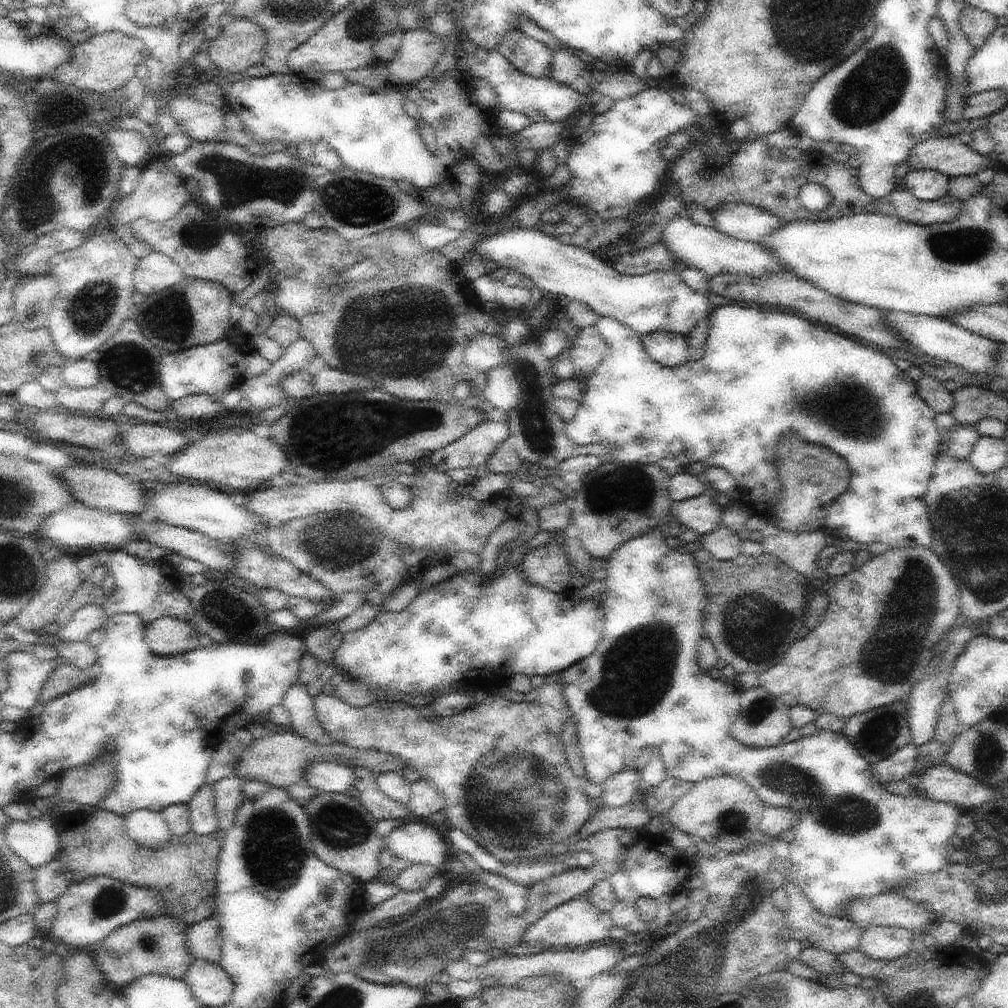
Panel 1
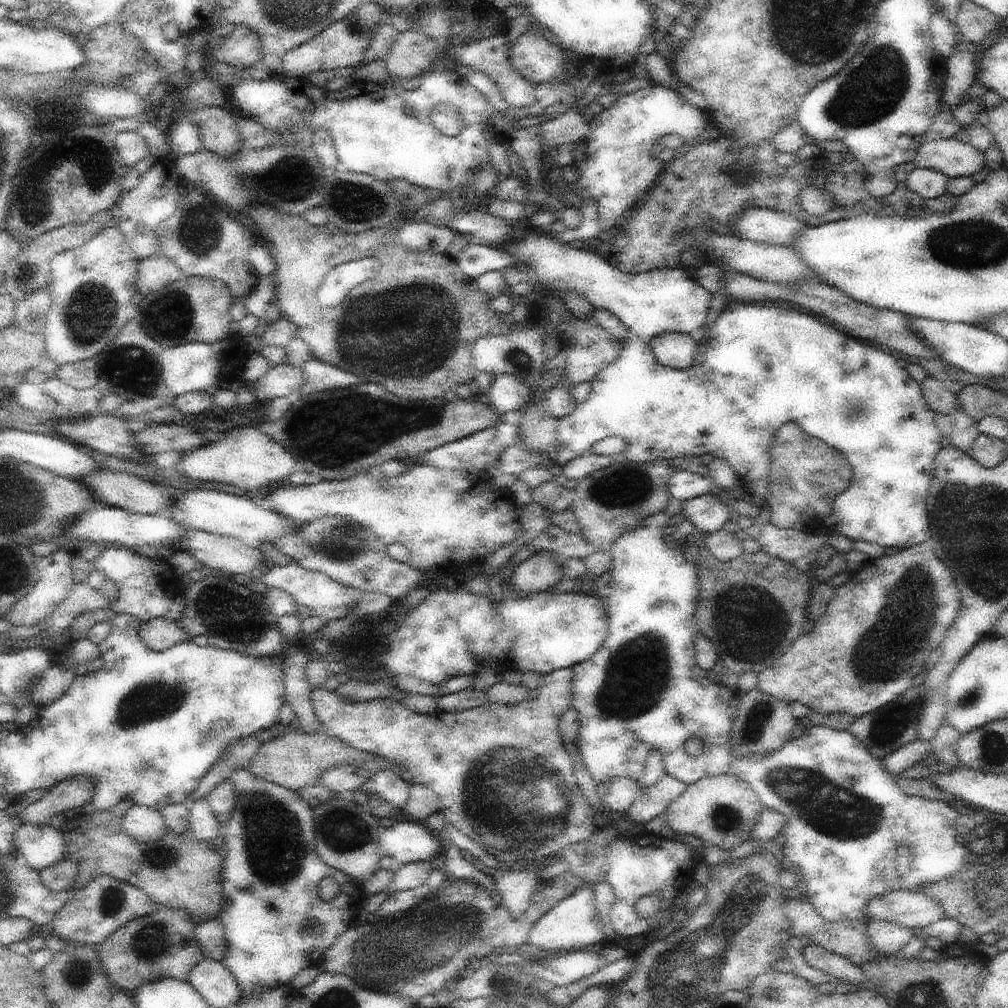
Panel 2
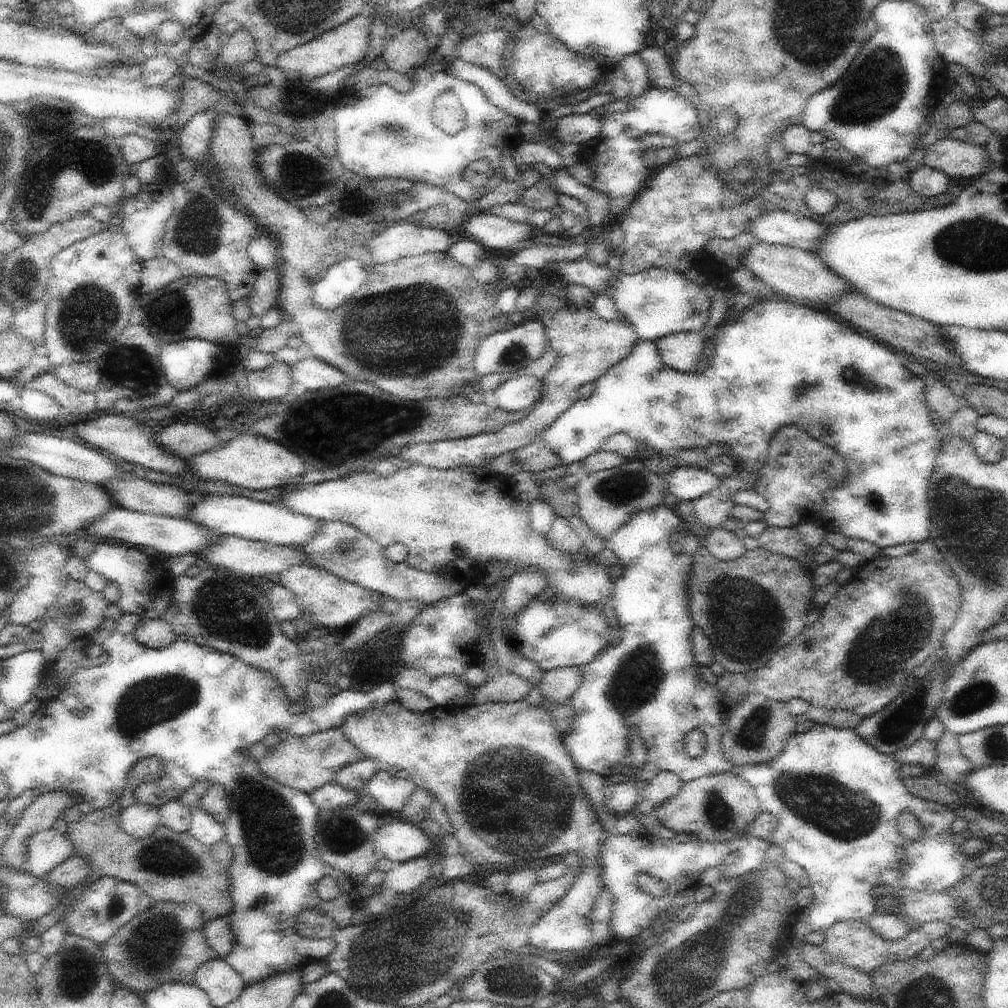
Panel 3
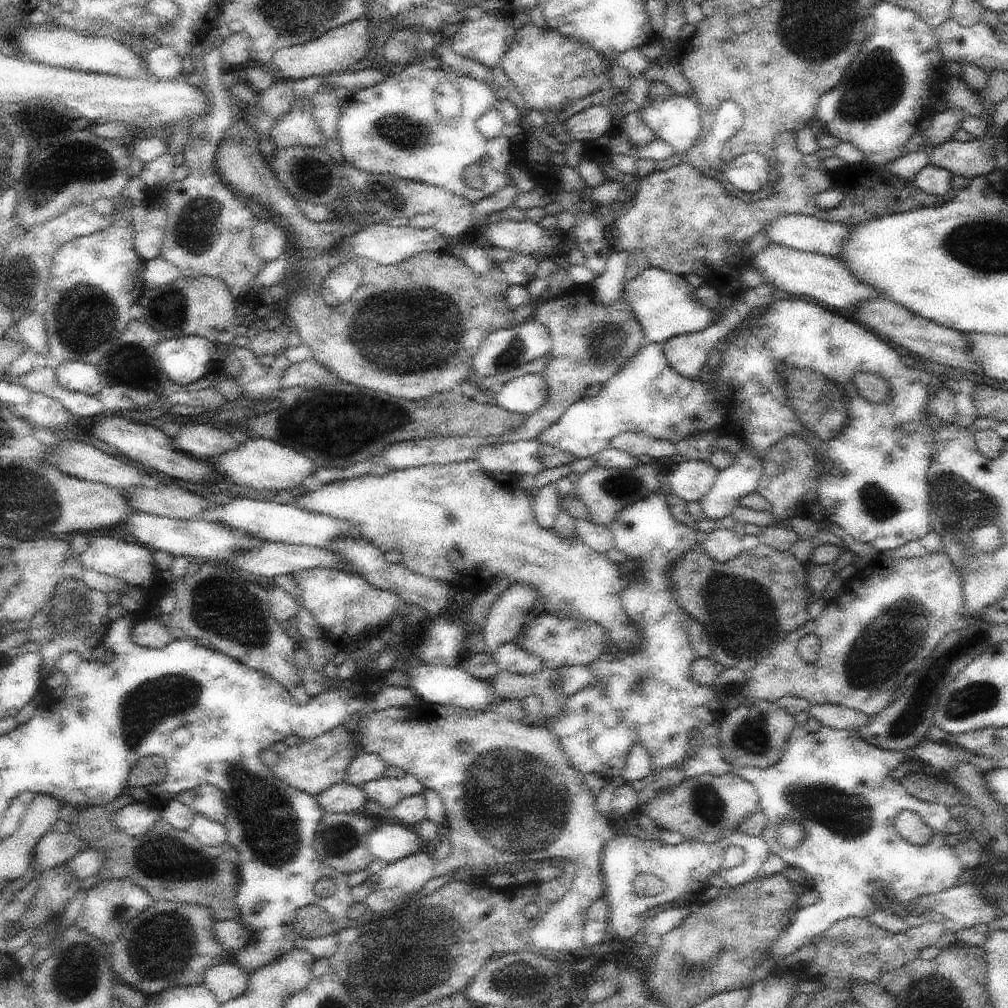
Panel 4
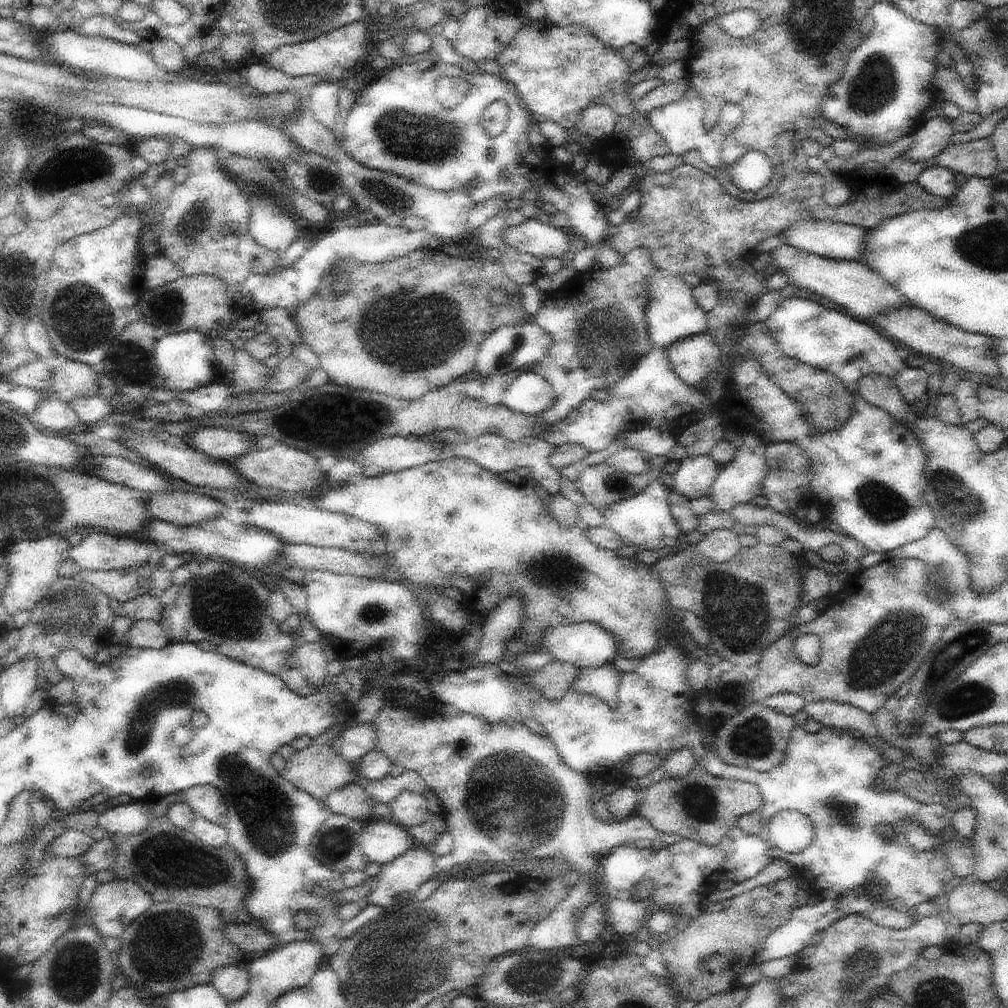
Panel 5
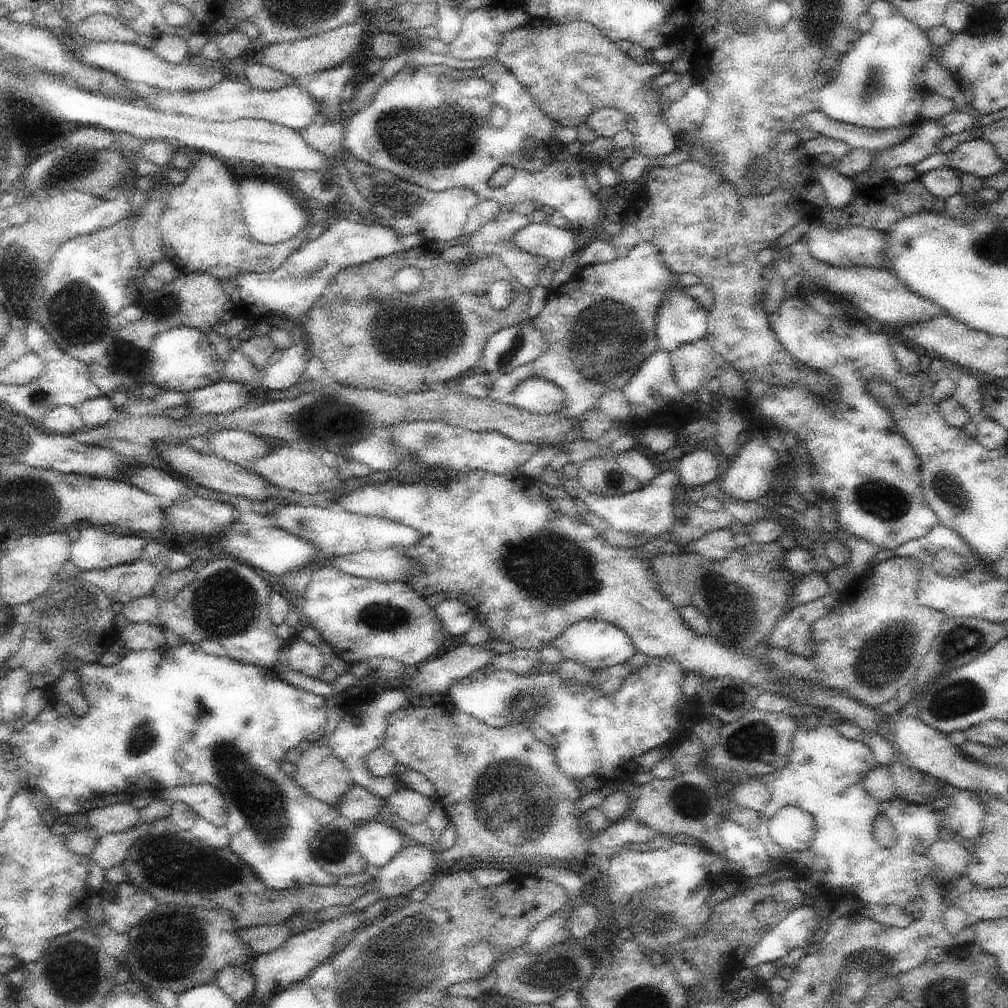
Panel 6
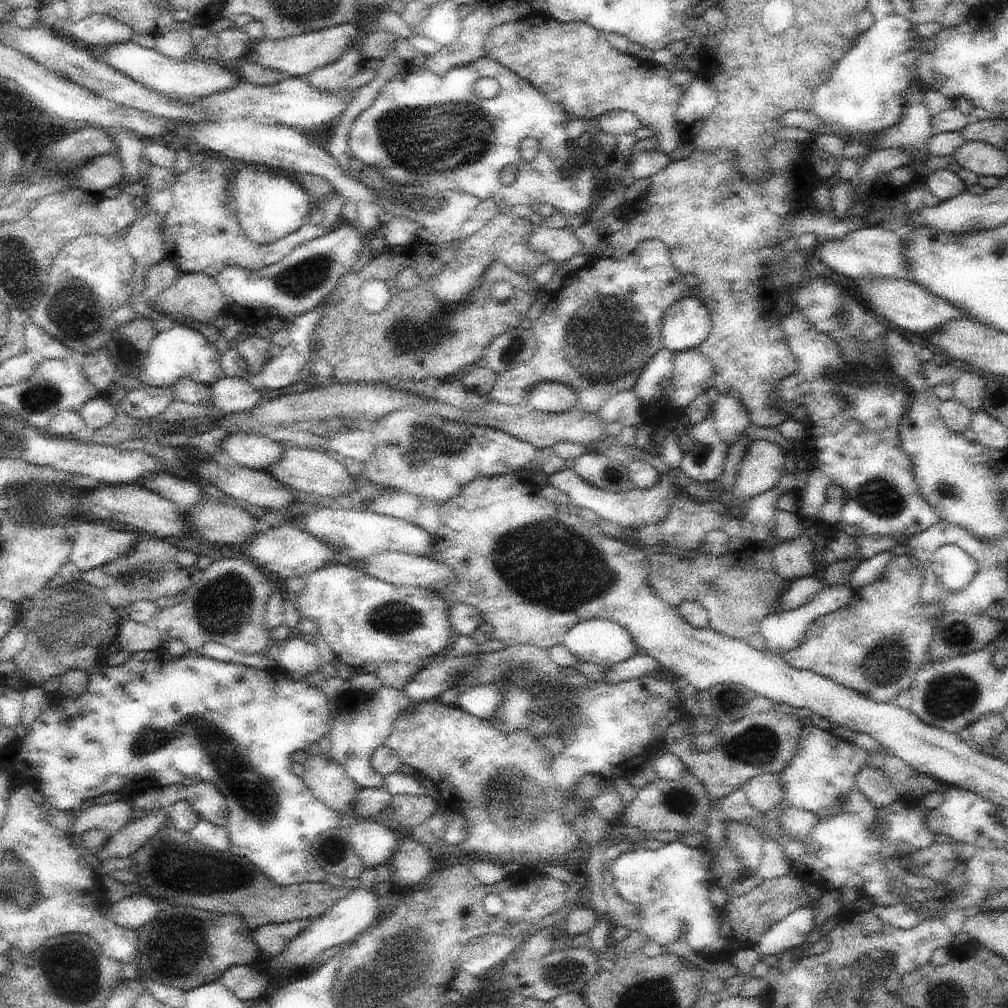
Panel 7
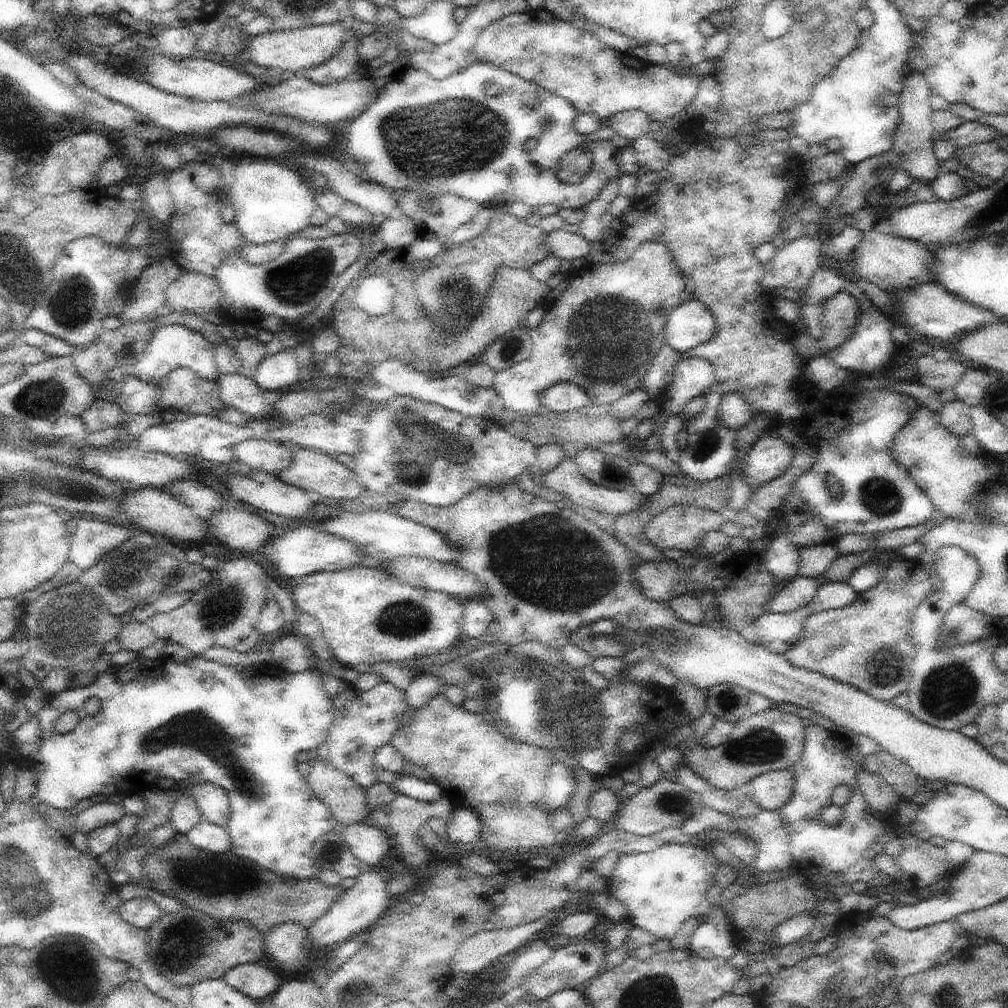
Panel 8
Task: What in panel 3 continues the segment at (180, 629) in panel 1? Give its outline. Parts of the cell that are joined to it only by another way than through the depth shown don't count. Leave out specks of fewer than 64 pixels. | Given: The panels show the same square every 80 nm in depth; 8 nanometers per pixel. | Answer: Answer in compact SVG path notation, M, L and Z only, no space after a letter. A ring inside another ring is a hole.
M140 619L136 622L135 638L140 644L151 649L162 650L180 639L179 634L173 629L172 623L157 619Z

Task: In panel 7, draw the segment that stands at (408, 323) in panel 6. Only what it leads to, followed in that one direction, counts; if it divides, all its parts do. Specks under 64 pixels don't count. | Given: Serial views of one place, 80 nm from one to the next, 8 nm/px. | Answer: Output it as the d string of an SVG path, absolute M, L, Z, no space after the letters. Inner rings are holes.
M397 246L392 248L383 247L370 259L360 270L346 271L332 289L332 292L323 300L324 310L320 322L313 333L313 354L327 360L333 368L333 377L336 383L379 383L385 382L392 386L395 381L413 380L426 381L427 378L436 378L441 382L454 376L460 370L466 370L482 363L490 343L502 333L517 327L527 321L528 310L536 302L538 291L544 290L532 278L526 274L516 272L505 265L500 259L493 260L486 268L486 272L480 277L478 286L455 308L449 308L441 303L434 291L428 286L429 280L442 270L442 262L432 251L422 252L414 246ZM406 267L412 267L421 276L421 283L409 291L401 291L398 288L396 277ZM374 280L384 281L392 293L391 301L386 308L379 313L368 313L361 304L359 292L362 282ZM499 280L506 280L514 286L516 294L506 300L498 302L492 298L492 286Z

